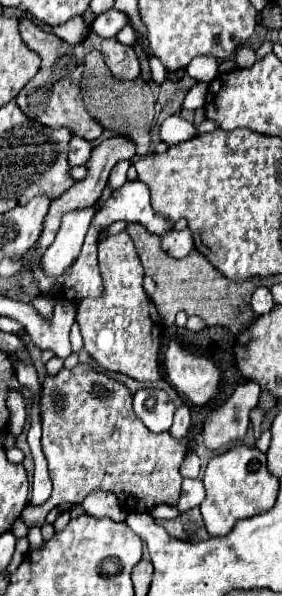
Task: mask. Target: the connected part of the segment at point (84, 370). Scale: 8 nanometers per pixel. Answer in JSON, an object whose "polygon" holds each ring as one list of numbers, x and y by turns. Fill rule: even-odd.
{"polygon":[[79,363,75,369,61,369,59,375,47,377,41,395,41,417,43,417,43,453,49,461,49,475,53,481,53,493,47,503,33,507,28,504,23,510,23,519,29,527,42,526,47,513,59,505,77,505,93,489,113,491,127,511,147,511,159,503,175,505,181,493,181,475,179,465,183,463,187,443,175,443,169,433,151,433,143,427,143,421,137,419,131,407,131,393,125,385,115,379,109,379,103,373,97,373,85,363]]}

